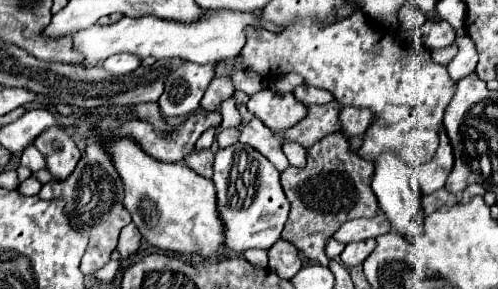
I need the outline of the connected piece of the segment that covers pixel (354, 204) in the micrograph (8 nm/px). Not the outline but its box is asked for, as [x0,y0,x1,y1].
[281,133,379,267]

